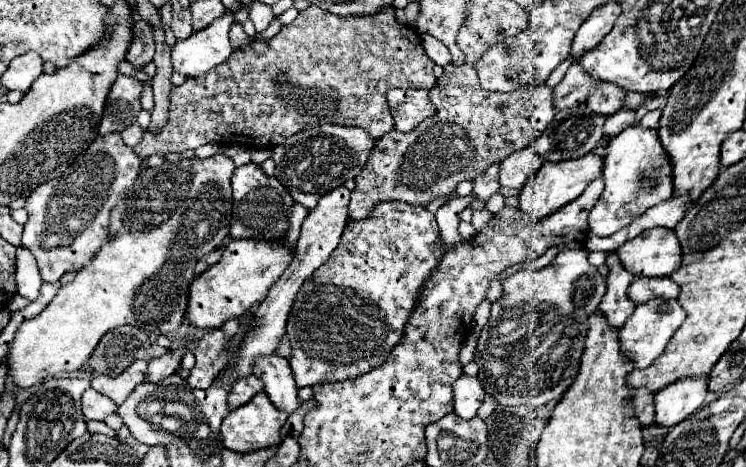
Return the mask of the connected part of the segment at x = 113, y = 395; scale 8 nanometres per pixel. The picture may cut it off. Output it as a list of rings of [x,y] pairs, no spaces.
[[[135,360],[127,370],[123,370],[117,376],[107,376],[107,374],[97,374],[91,380],[91,388],[95,388],[97,392],[105,394],[107,398],[111,398],[115,404],[123,404],[127,400],[127,396],[135,390],[135,386],[139,382],[143,382],[143,376],[147,372],[147,362],[143,360]]]

